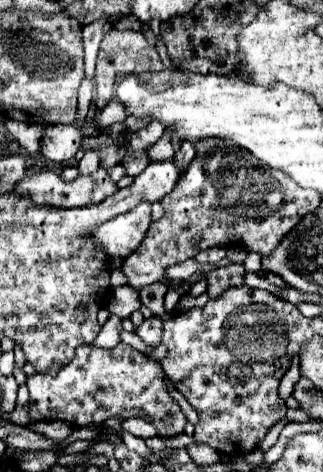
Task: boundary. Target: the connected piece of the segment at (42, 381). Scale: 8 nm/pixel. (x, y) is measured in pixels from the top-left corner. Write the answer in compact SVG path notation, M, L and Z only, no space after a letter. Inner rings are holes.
M84 344L84 348L76 348L76 356L60 368L58 376L46 376L46 374L34 374L28 376L26 382L28 390L30 390L30 418L32 420L62 420L68 426L90 426L90 424L102 424L106 418L112 416L120 416L124 410L144 410L144 416L150 420L150 424L158 430L160 438L172 438L184 432L184 424L188 424L186 416L182 414L180 406L172 400L172 396L168 394L168 386L164 382L164 370L160 368L160 364L156 360L152 360L150 356L134 350L132 346L120 344L112 350L102 350L102 348L90 348L88 344ZM164 412L172 412L174 414L174 422L170 426L162 424L162 416Z

